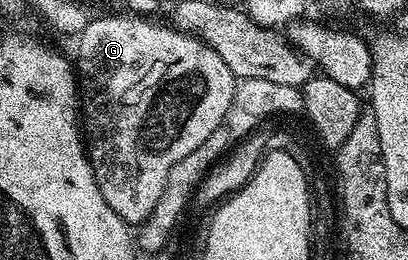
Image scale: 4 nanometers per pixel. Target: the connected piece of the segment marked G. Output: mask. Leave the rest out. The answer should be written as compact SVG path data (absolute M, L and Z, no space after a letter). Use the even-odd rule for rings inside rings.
M102 16L91 19L90 24L81 32L78 41L78 64L76 60L76 72L80 77L80 124L84 129L84 147L90 158L90 165L94 171L96 182L100 186L100 194L104 194L104 202L116 210L116 214L128 226L140 226L156 210L156 202L160 202L160 194L164 194L164 186L168 182L168 170L184 158L184 154L192 154L216 126L220 126L229 116L226 116L235 107L235 87L236 77L232 70L202 40L197 40L194 36L189 36L179 32L173 26L167 26L165 23L153 24L150 20L141 20L138 16Z

